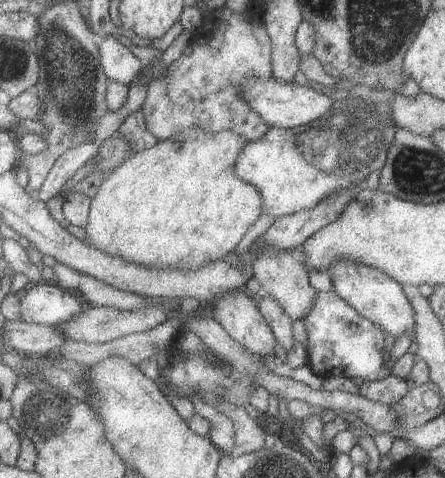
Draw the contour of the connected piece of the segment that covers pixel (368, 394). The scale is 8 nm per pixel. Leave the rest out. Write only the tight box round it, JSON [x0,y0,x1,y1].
[358,375,409,404]

